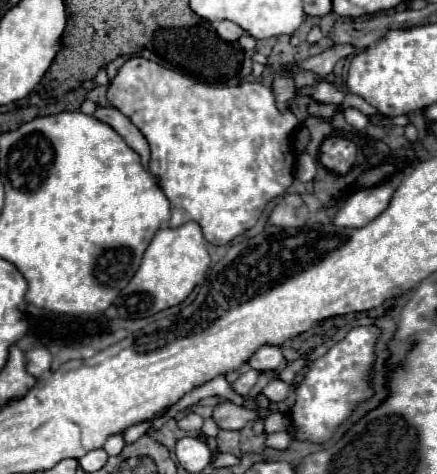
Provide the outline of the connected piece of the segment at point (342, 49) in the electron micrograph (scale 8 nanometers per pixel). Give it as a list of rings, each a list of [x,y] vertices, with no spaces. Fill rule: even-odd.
[[[334,44],[332,48],[328,48],[328,50],[324,50],[324,52],[316,54],[316,56],[310,56],[304,62],[300,62],[300,68],[316,72],[316,74],[322,74],[322,76],[328,76],[332,72],[334,64],[340,58],[352,56],[354,52],[356,52],[356,48],[352,44]]]

